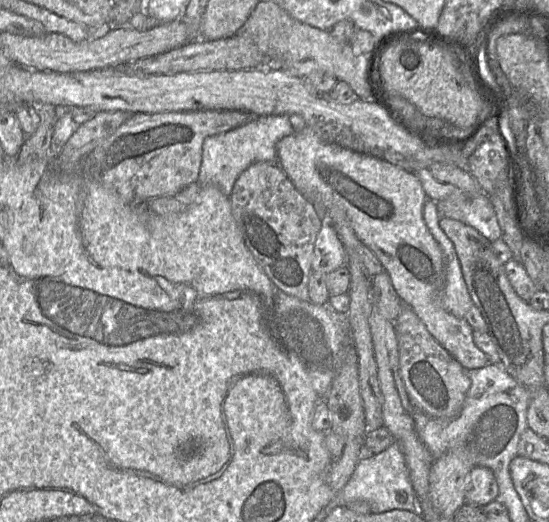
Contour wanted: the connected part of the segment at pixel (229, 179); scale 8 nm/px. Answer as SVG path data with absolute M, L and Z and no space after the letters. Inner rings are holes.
M298 114L265 115L230 131L208 136L202 145L202 164L198 183L201 186L215 185L224 195L230 196L242 172L256 162L278 163L277 142L294 132L303 130L306 126L303 117Z

